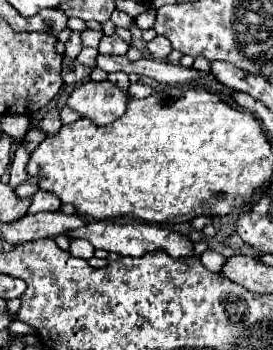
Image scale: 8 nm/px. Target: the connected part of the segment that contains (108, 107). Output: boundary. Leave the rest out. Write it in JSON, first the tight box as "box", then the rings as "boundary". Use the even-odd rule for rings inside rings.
{"box":[66,81,128,125],"boundary":[[[86,81],[66,99],[66,105],[96,125],[110,125],[126,111],[128,95],[110,81]]]}

